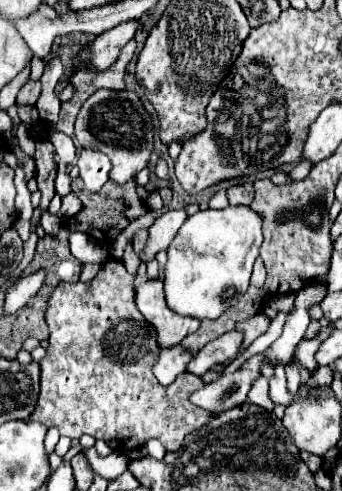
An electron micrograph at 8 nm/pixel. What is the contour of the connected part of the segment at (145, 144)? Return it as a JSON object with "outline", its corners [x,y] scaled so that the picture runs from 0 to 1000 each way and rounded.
{"outline":[[[287,183],[240,212],[222,236],[216,281],[234,289],[240,301],[292,305],[322,322],[327,330],[322,363],[345,375],[368,375],[398,358],[398,350],[427,342],[427,330],[444,314],[444,293],[450,293],[444,277],[450,277],[444,240],[421,224],[409,200],[374,183],[357,183],[357,187]]]}

